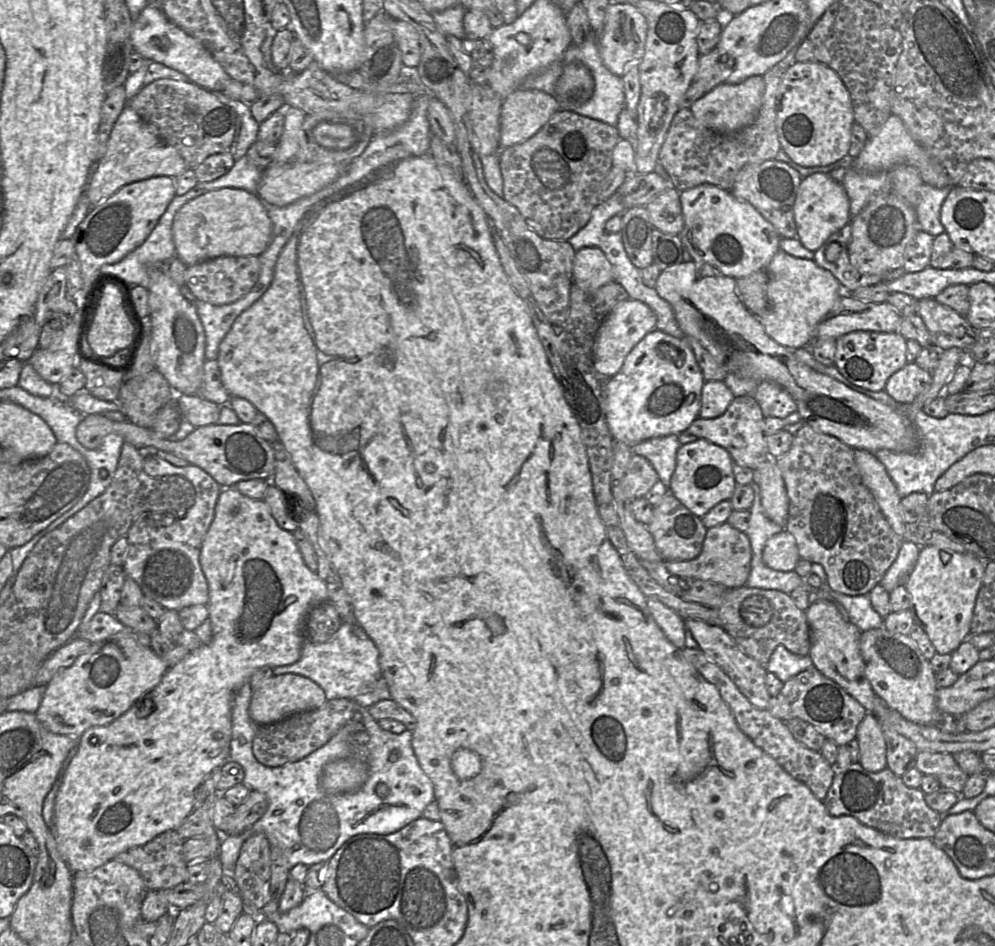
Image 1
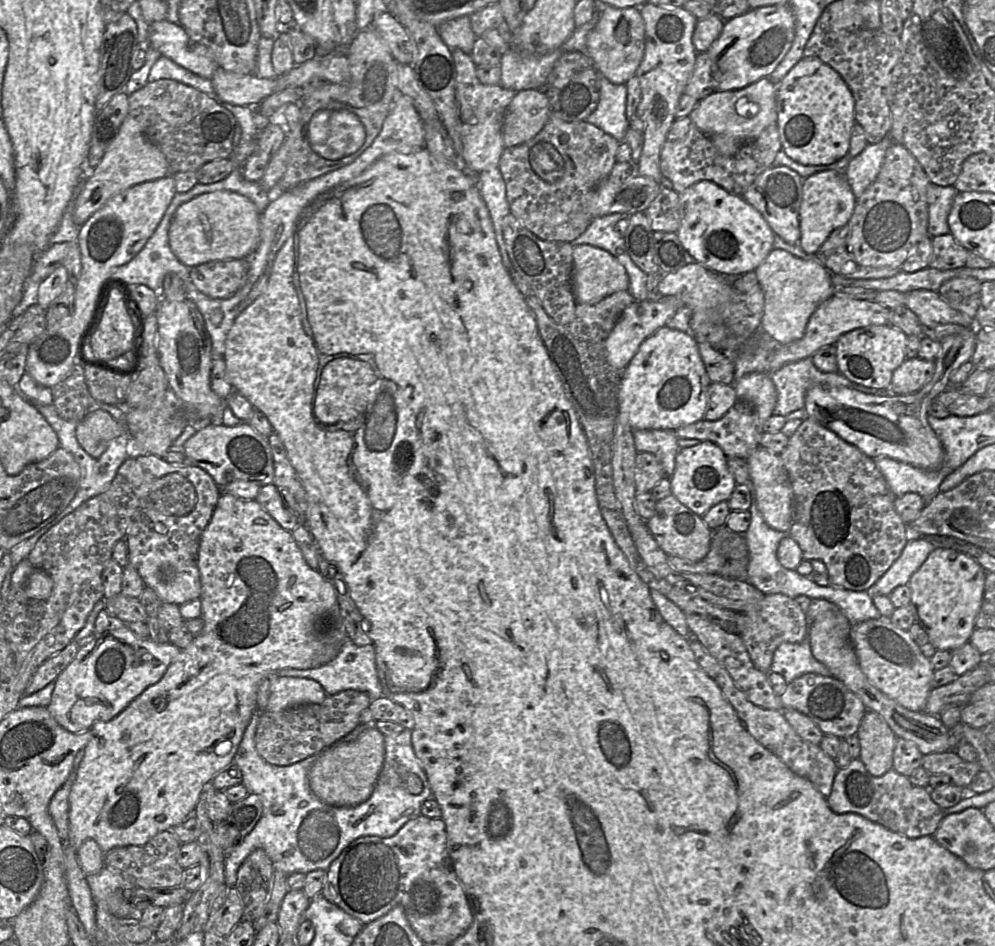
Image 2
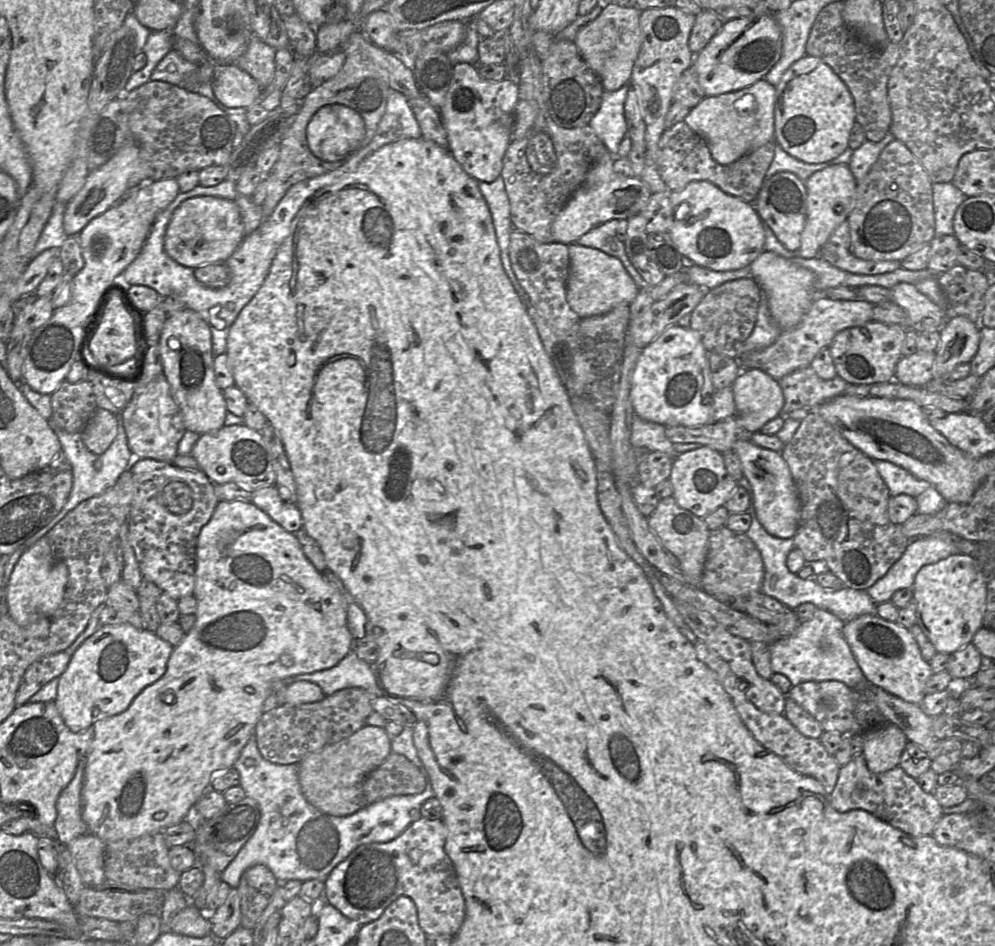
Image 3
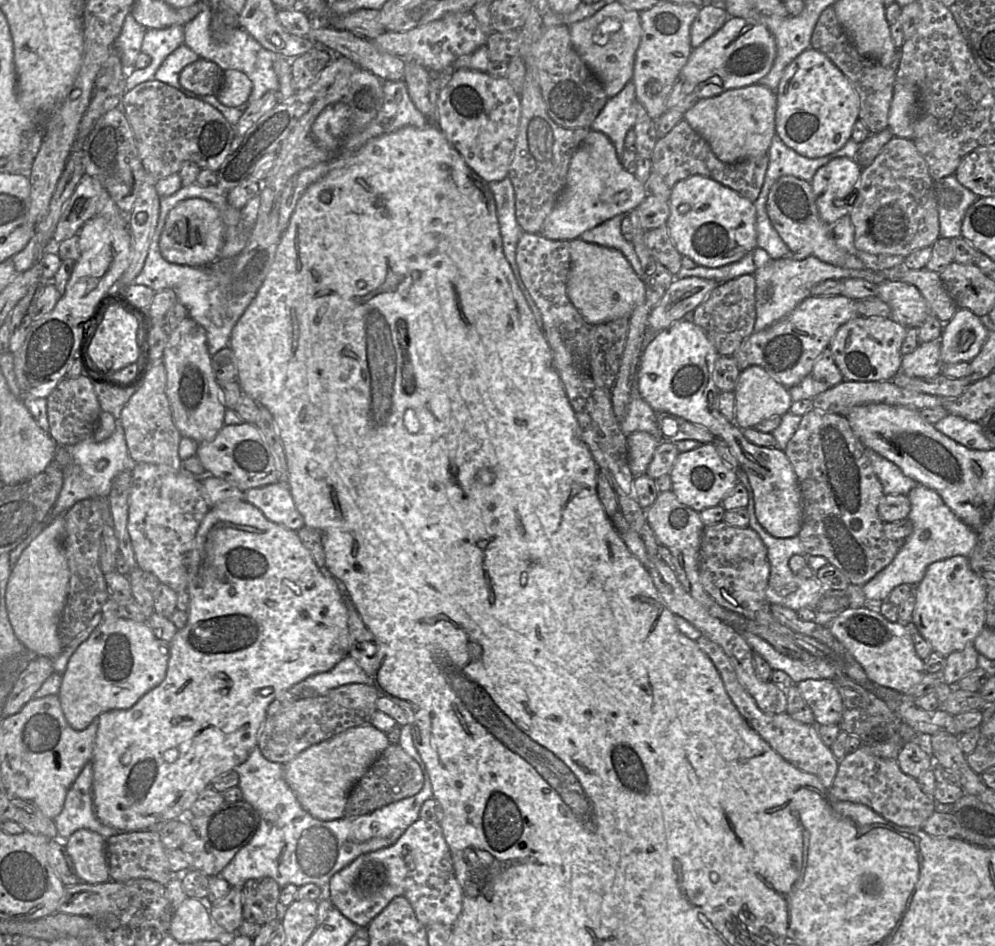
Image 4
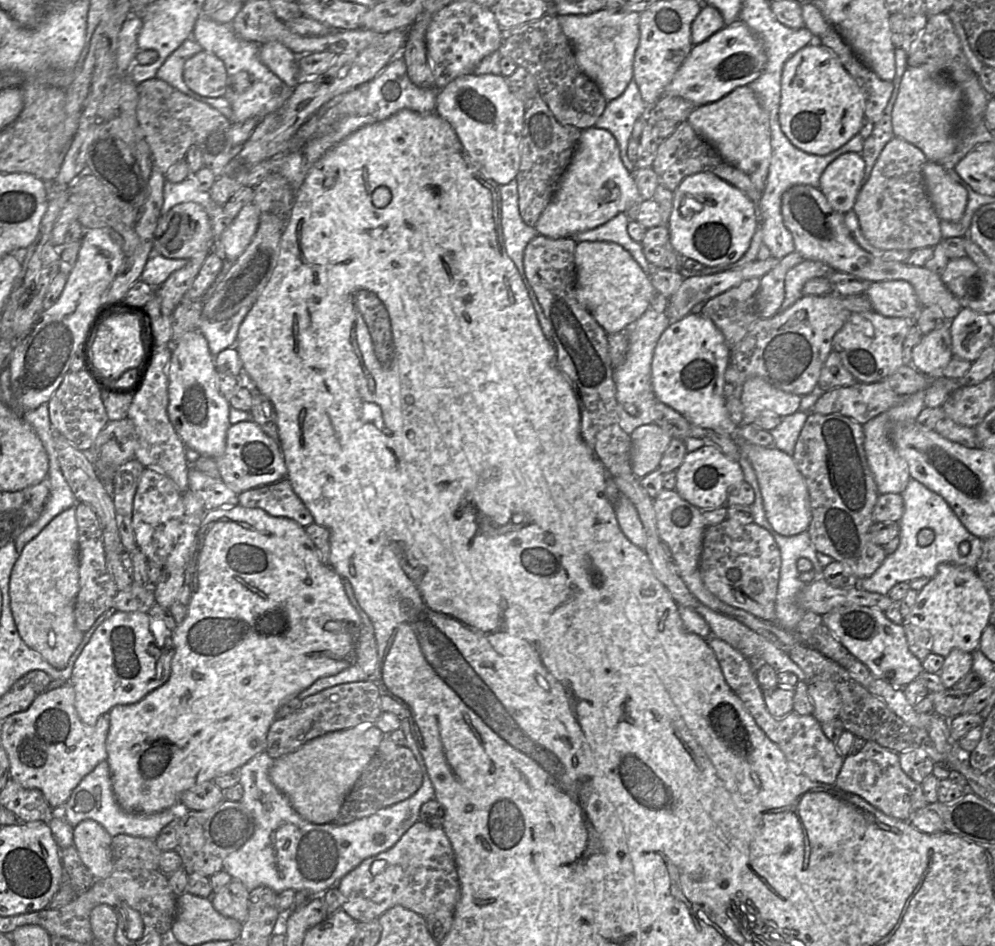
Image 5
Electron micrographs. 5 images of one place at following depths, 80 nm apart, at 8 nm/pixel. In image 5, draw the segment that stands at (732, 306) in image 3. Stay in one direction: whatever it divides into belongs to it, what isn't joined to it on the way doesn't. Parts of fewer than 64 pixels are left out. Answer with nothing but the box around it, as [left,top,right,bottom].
[700,277,760,349]

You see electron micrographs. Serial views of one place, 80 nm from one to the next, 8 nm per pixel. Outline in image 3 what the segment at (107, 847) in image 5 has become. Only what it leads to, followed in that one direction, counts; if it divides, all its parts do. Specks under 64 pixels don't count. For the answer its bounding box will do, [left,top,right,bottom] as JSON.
[67,833,106,886]

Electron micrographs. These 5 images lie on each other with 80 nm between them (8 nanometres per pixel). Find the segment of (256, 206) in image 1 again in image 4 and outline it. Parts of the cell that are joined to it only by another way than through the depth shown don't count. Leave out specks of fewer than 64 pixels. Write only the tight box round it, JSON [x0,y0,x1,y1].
[159,198,224,267]

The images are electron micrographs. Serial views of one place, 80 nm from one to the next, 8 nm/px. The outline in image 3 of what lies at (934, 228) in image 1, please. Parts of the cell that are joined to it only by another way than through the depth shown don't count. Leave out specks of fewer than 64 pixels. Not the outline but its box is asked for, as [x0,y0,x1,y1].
[933,182,967,236]

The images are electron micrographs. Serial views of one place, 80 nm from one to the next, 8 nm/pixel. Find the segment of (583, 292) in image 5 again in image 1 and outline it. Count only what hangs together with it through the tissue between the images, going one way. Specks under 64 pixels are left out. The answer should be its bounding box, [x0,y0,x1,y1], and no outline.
[573,247,612,289]

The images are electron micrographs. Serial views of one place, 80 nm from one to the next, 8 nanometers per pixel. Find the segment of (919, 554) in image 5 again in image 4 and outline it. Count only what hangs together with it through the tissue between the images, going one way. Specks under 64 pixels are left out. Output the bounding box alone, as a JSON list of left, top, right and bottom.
[861,484,977,601]

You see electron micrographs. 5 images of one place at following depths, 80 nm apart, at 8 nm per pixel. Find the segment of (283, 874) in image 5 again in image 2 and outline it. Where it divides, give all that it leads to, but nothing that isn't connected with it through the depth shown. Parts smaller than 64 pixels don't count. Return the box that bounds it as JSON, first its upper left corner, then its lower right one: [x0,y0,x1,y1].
[225,710,432,887]

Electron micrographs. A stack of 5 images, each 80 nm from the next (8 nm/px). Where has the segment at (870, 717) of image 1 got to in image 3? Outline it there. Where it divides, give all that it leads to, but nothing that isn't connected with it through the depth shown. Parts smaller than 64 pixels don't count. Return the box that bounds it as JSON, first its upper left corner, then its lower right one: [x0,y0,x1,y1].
[861,722,908,773]

